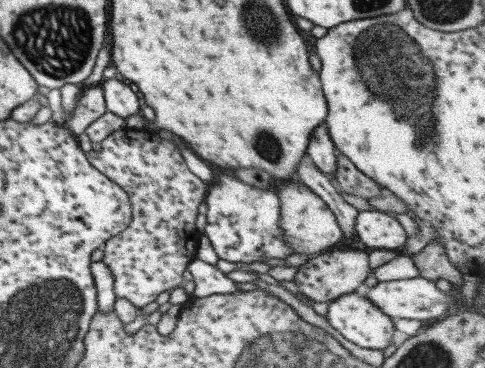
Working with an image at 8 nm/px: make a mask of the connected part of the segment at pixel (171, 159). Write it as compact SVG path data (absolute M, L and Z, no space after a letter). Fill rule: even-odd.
M125 127L99 144L100 150L85 152L87 159L127 194L131 208L128 226L103 244L100 262L112 274L115 298L124 298L139 310L161 292L184 283L182 272L195 259L200 236L194 227L196 208L205 200L208 184L190 173L178 149L152 130Z

